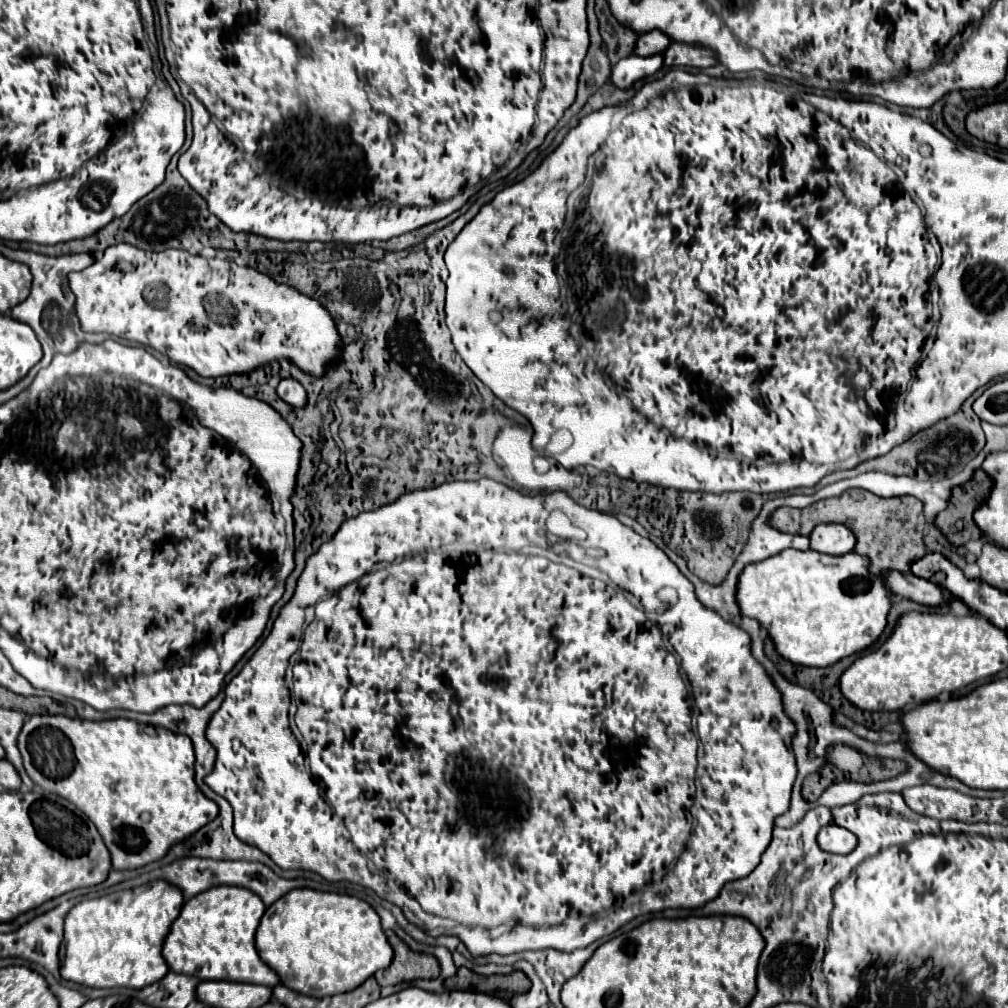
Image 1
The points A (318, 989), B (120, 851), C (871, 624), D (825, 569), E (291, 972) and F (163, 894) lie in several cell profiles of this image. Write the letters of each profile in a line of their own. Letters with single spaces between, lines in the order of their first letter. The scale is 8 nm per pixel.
A E
B
C D
F

